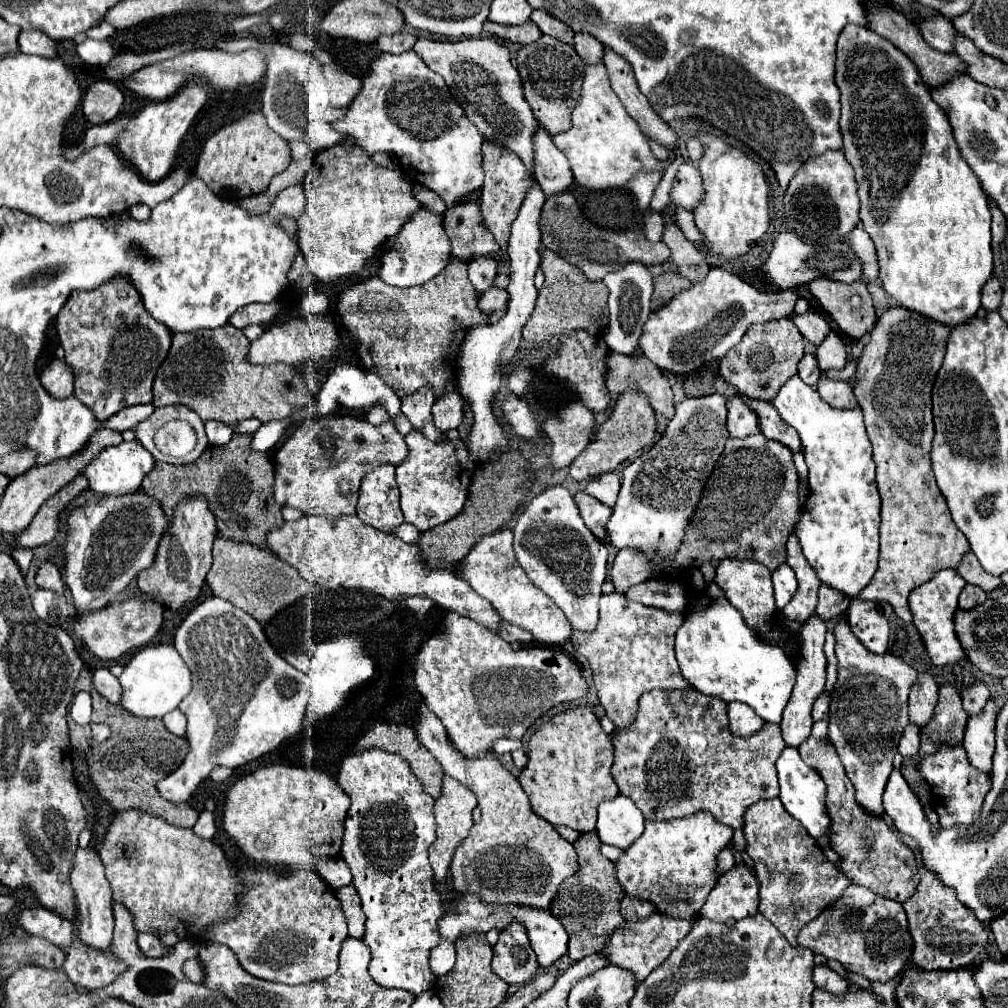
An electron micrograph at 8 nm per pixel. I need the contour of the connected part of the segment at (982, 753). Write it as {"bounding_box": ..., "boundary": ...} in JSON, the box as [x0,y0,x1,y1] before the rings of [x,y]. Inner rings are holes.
{"bounding_box":[962,721,994,775],"boundary":[[[968,721],[962,745],[972,767],[990,775],[994,755],[994,721]]]}

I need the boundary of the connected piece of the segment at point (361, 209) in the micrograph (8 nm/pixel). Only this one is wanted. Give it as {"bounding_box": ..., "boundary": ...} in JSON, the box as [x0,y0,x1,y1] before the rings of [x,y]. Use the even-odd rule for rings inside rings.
{"bounding_box":[298,143,422,283],"boundary":[[[336,143],[316,153],[312,167],[304,175],[304,189],[308,203],[306,211],[298,219],[300,249],[306,257],[310,273],[322,283],[334,283],[366,269],[366,263],[376,255],[378,247],[388,237],[396,235],[396,231],[400,231],[400,227],[404,227],[404,223],[408,223],[408,219],[412,219],[412,215],[422,207],[414,195],[412,183],[406,179],[402,169],[386,169],[376,165],[372,161],[372,155],[356,145],[348,147]]]}

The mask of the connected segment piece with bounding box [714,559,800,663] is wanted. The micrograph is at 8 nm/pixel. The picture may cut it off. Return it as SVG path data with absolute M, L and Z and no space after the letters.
M722 559L716 567L716 579L714 581L724 591L730 605L734 605L742 613L748 627L756 627L756 631L760 631L760 639L768 639L768 643L780 643L780 647L784 647L784 653L794 663L798 663L800 645L796 643L796 635L790 633L780 621L780 611L778 611L776 601L774 601L774 587L772 587L770 575L772 573L766 567L760 567L760 563L756 563L752 559L750 561Z

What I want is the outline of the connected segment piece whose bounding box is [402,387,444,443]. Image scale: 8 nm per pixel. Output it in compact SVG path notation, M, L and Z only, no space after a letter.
M422 387L414 395L408 395L402 399L402 413L408 417L412 427L416 431L420 431L426 439L440 443L444 439L444 435L440 431L436 431L436 427L432 423L432 411L430 411L434 401L436 401L434 391L430 387Z

